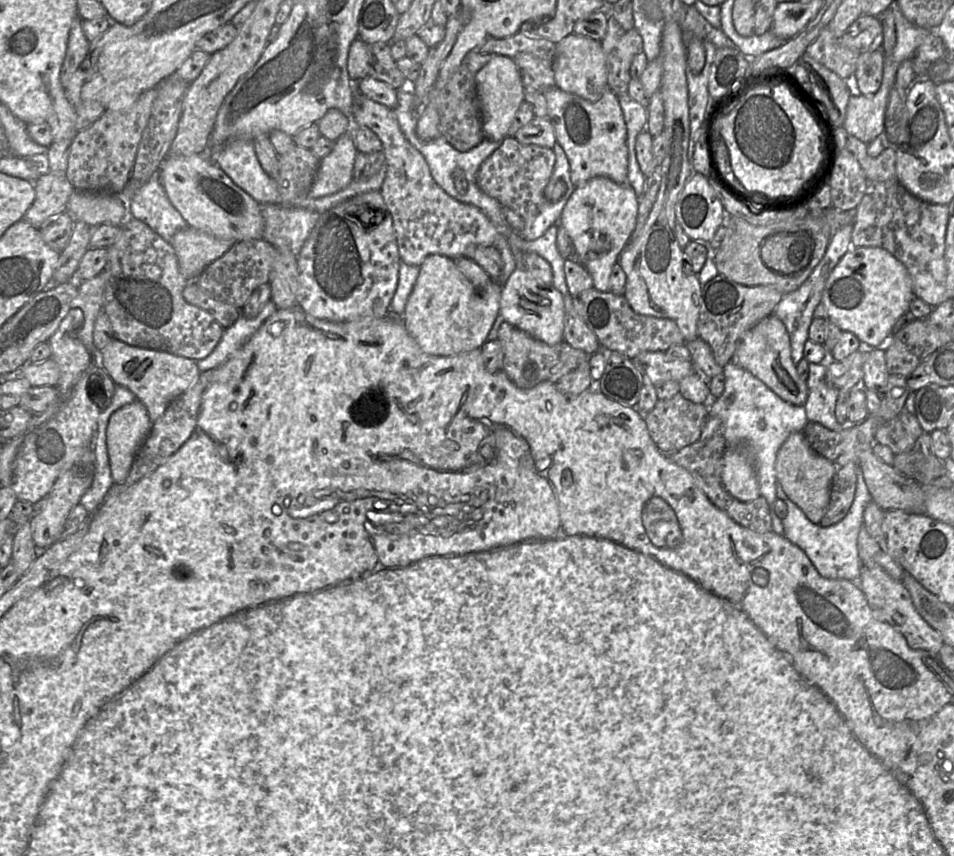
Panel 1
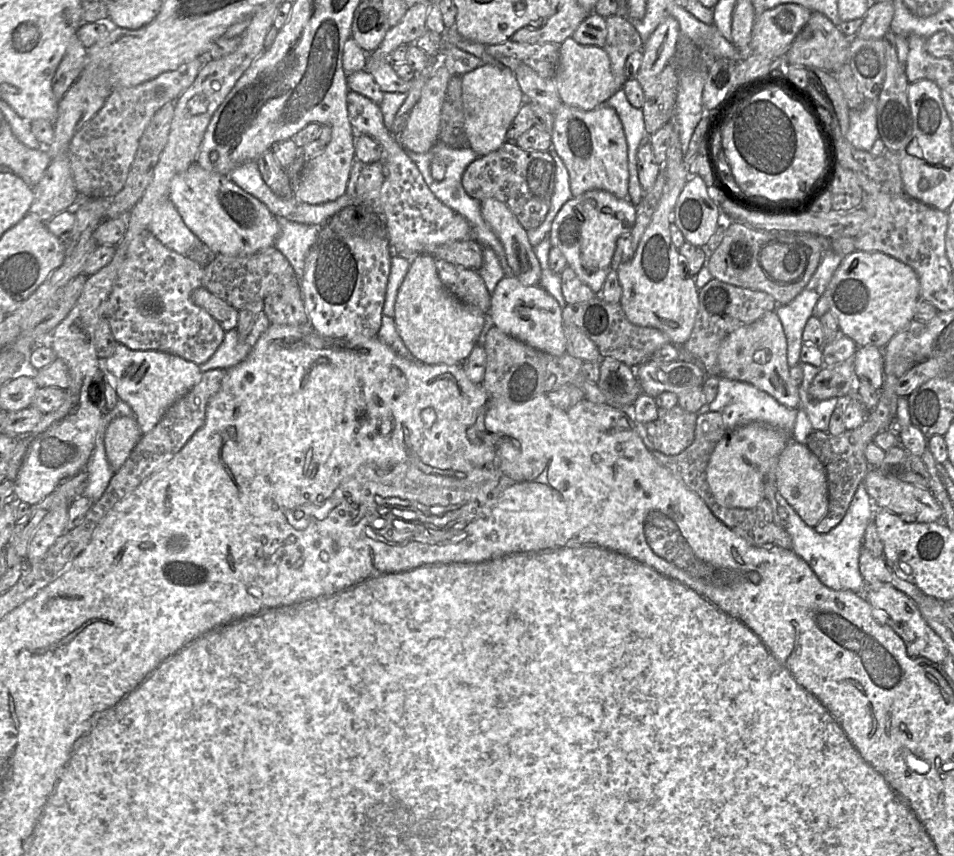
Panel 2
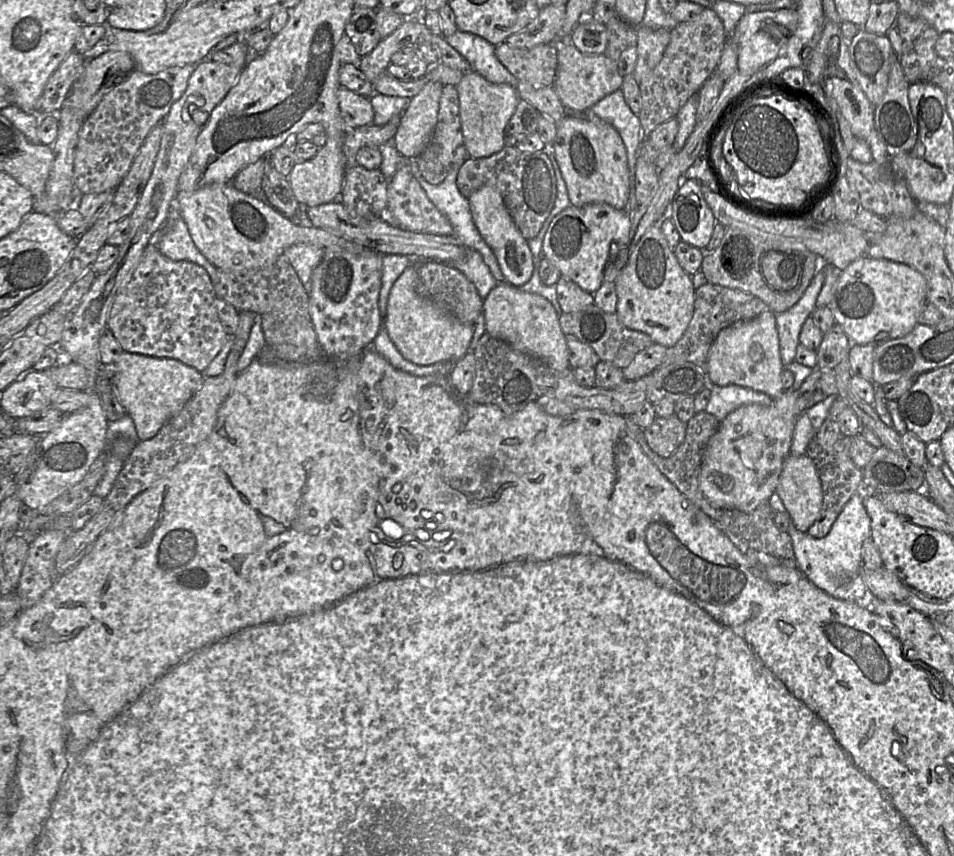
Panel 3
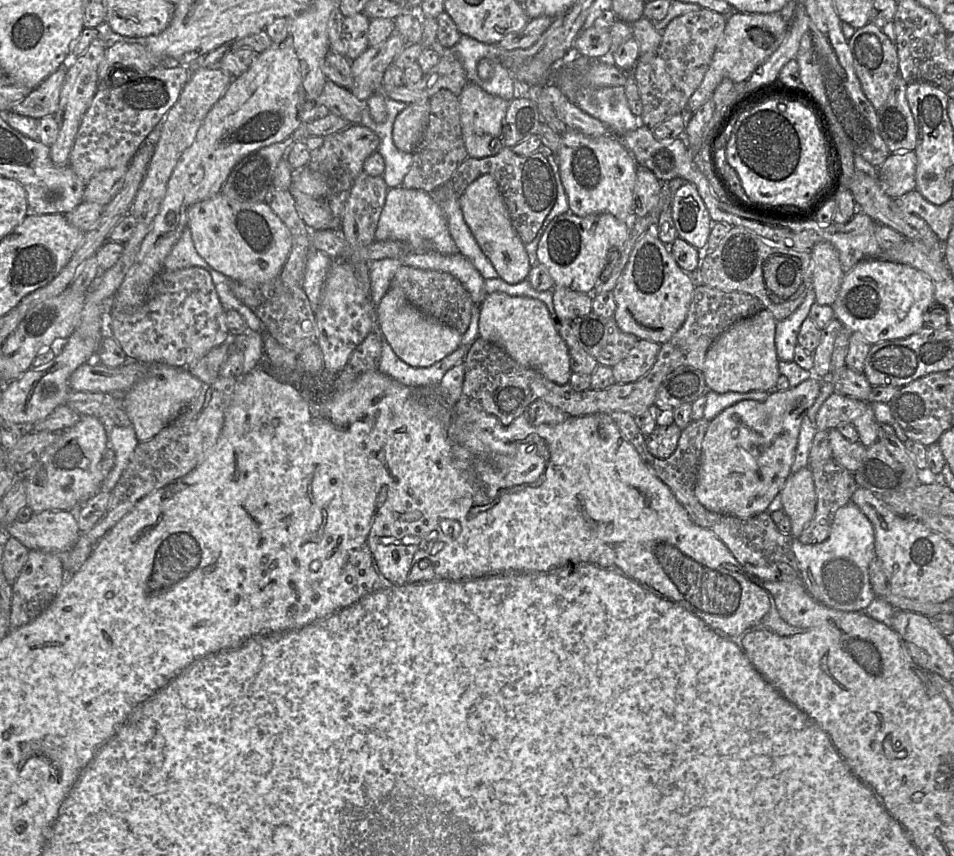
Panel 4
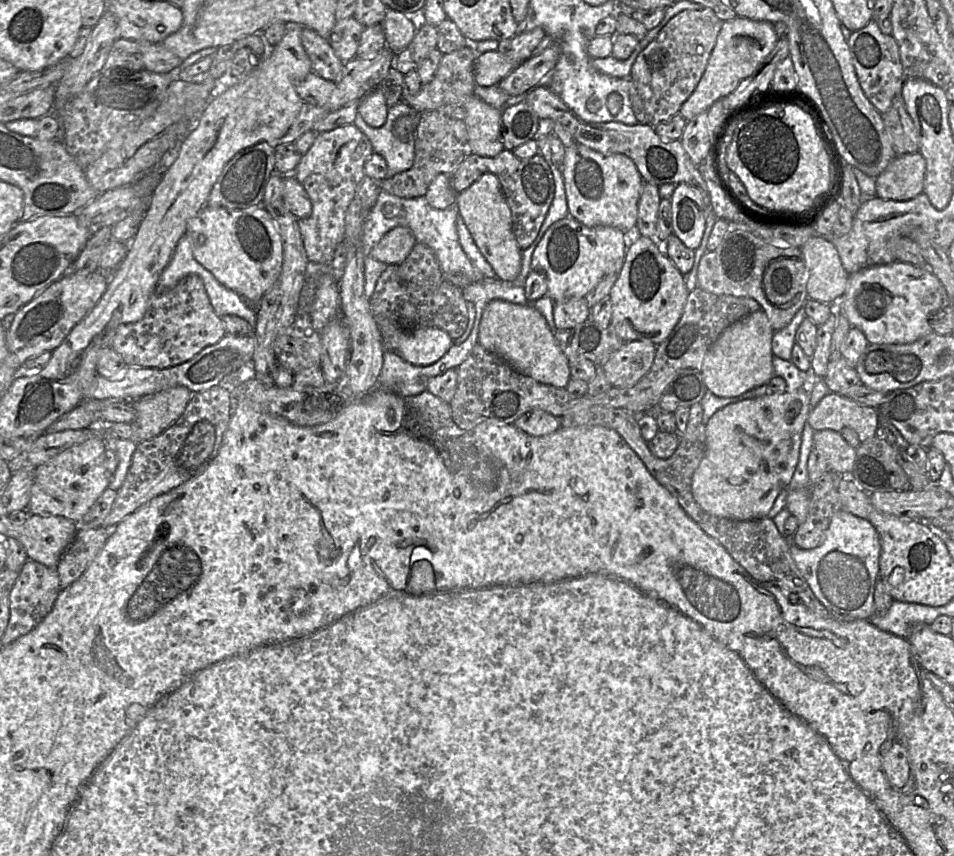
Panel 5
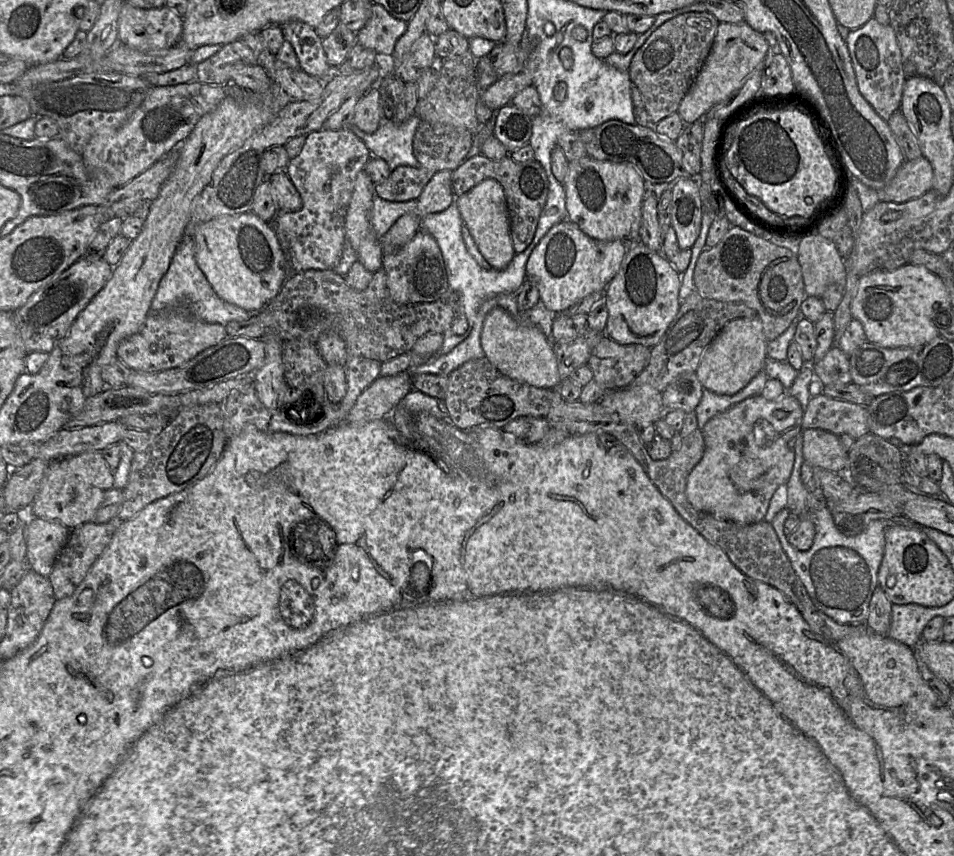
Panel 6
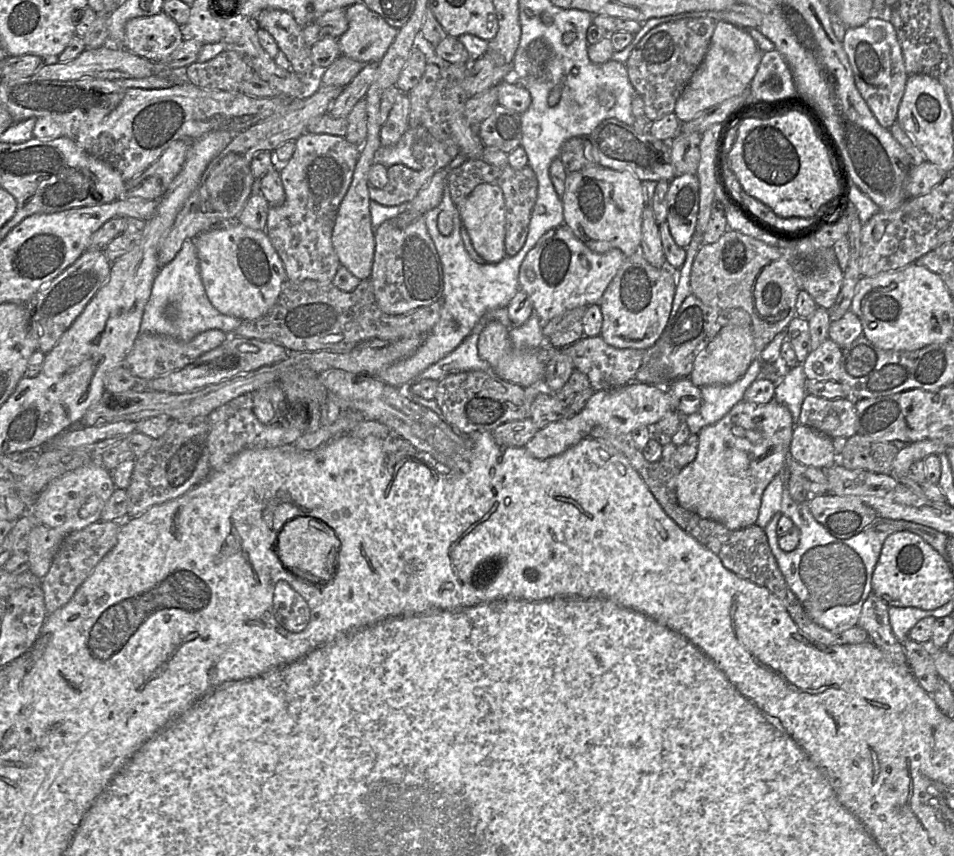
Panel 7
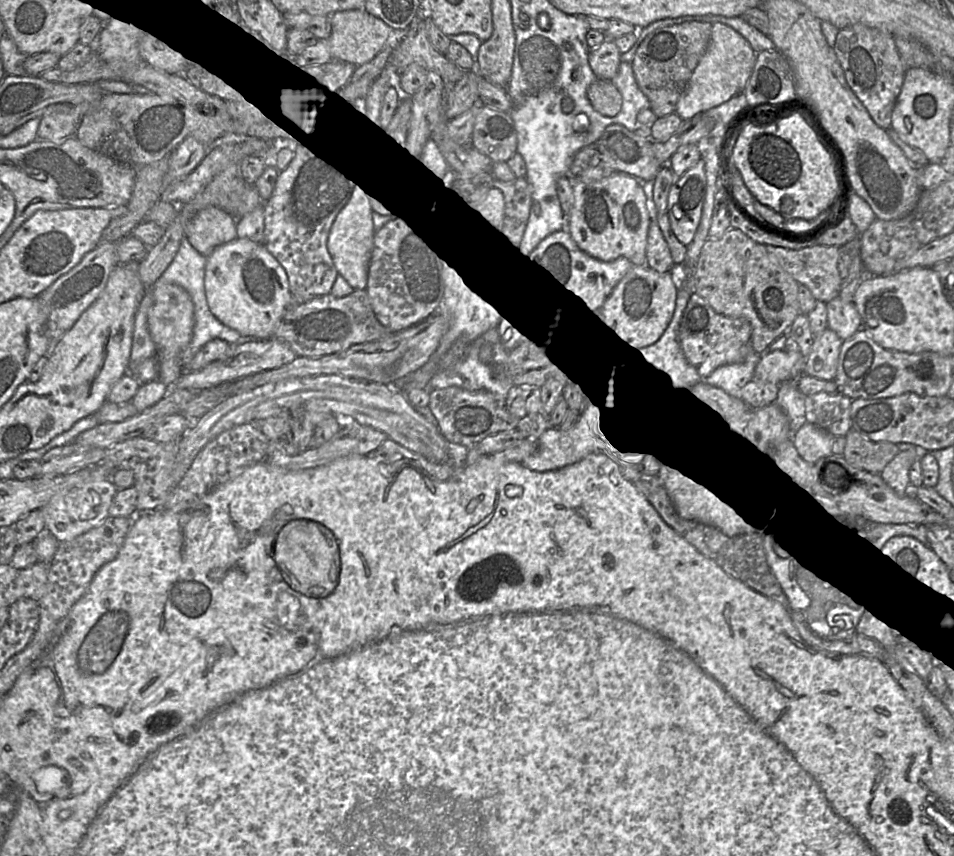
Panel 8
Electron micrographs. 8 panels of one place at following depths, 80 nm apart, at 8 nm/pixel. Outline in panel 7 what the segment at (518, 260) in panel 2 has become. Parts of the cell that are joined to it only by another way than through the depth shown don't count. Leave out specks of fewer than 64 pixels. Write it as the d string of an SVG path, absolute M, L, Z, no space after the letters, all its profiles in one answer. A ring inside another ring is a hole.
M482 183L458 206L461 220L467 229L474 249L487 263L496 264L507 255L505 252L505 199L502 189L493 184Z

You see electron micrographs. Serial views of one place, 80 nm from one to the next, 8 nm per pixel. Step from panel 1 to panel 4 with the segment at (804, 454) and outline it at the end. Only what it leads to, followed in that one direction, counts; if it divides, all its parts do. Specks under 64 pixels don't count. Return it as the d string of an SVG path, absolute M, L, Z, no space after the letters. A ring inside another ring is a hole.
M809 466L791 474L780 492L782 509L791 520L791 536L798 538L816 510L816 493Z

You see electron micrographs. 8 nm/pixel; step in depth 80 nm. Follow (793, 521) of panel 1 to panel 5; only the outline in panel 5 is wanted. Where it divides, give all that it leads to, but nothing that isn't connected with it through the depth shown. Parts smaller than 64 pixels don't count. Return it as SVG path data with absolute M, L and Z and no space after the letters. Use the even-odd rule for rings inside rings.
M845 510L833 514L823 542L816 548L804 550L790 538L789 549L796 566L818 601L833 618L841 621L868 620L874 614L874 590L879 577L881 543L875 527L866 519Z

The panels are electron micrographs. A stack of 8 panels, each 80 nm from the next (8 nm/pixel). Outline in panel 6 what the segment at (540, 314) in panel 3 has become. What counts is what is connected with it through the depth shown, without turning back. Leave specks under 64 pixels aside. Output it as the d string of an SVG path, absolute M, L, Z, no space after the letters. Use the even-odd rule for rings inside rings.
M502 308L492 309L486 316L481 333L481 347L486 358L510 379L537 388L557 389L561 378L553 342L530 322L516 320Z

